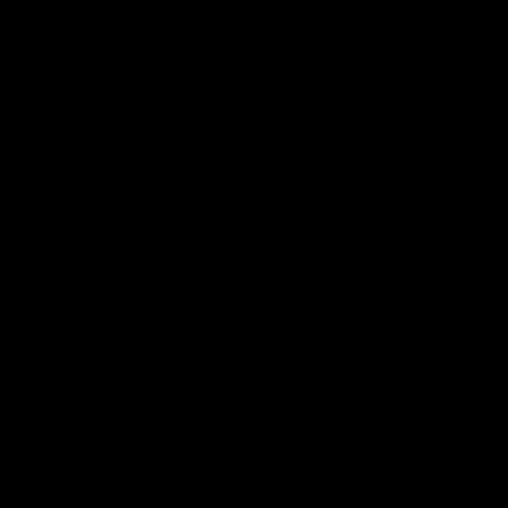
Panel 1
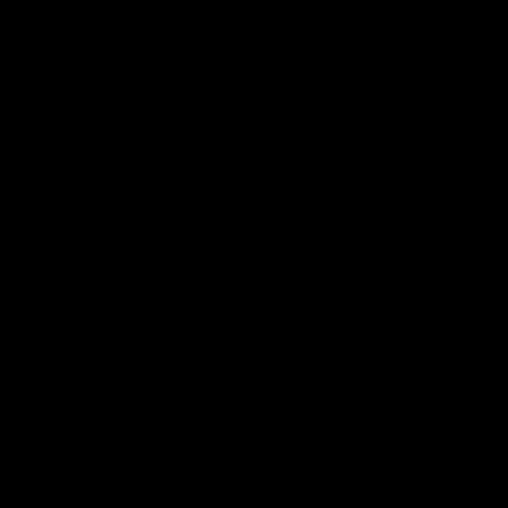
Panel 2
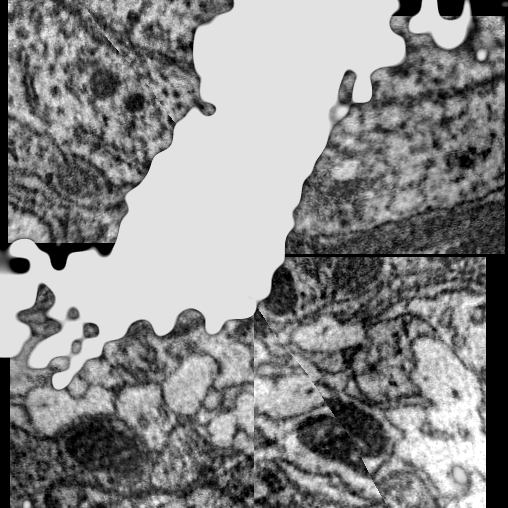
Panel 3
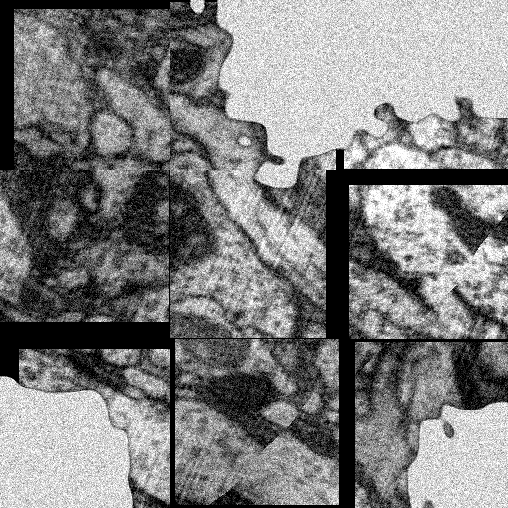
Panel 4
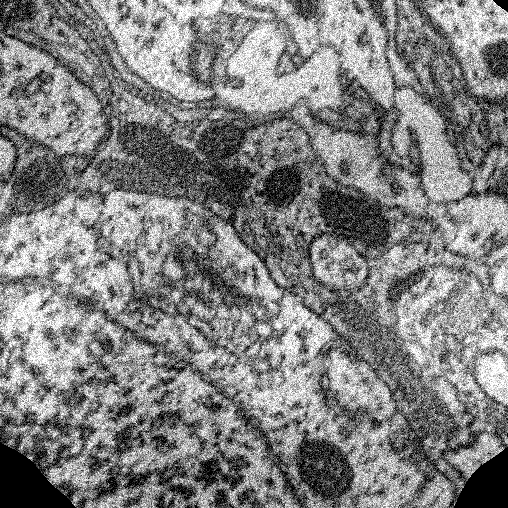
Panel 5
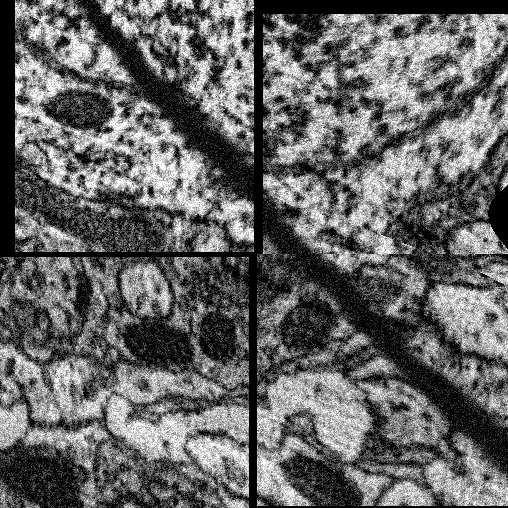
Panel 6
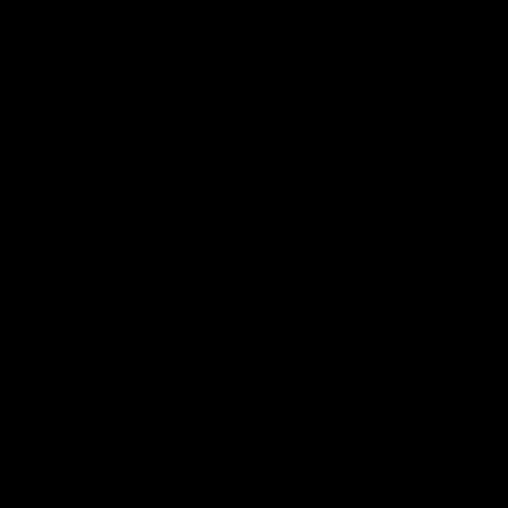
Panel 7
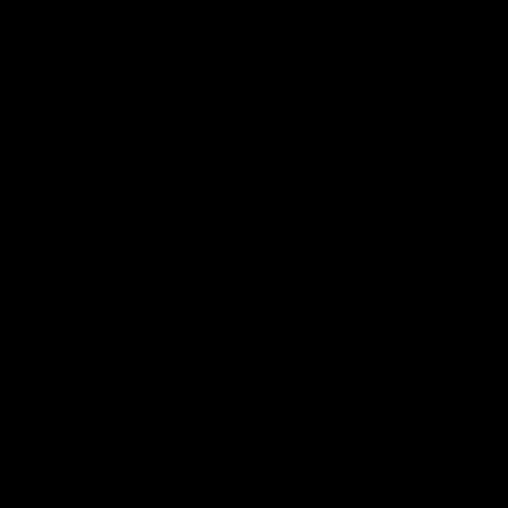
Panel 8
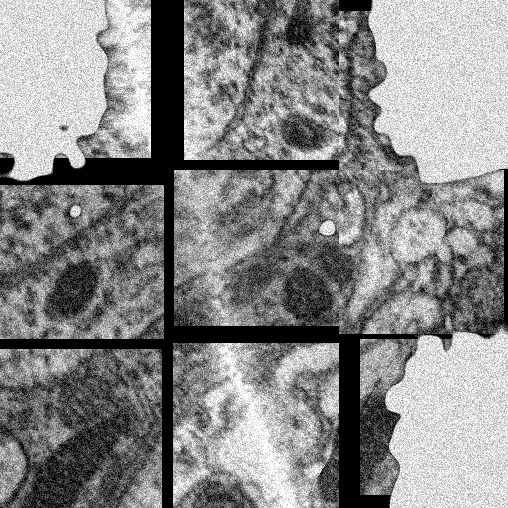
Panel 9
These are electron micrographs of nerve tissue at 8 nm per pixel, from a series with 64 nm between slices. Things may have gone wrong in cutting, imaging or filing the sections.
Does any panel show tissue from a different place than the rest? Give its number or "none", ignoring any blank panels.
4

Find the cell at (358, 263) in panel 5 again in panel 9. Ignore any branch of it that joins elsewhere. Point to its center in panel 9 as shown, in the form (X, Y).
(340, 220)

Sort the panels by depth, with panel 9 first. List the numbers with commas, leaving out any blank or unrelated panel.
9, 3, 6, 5

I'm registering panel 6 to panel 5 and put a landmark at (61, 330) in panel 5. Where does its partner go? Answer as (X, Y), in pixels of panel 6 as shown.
(307, 129)

